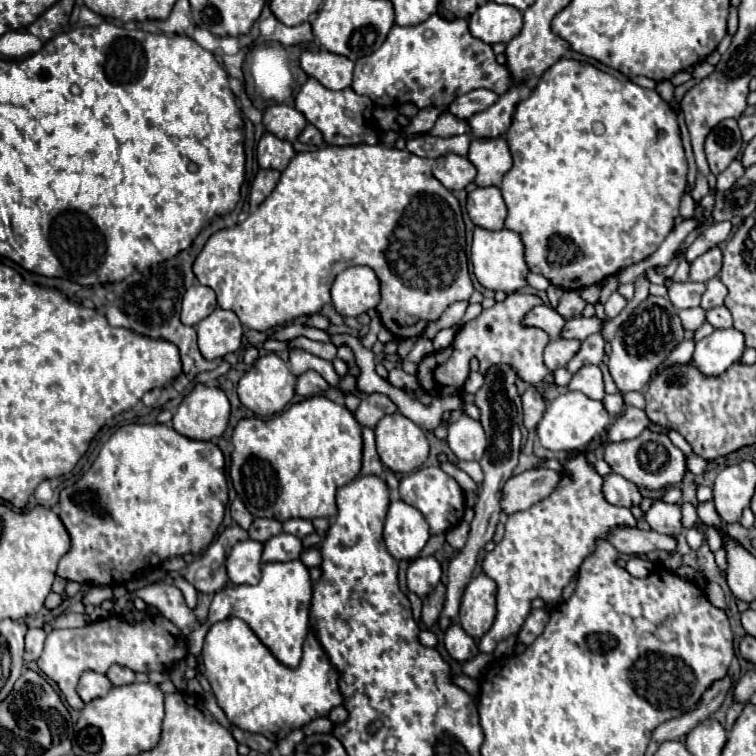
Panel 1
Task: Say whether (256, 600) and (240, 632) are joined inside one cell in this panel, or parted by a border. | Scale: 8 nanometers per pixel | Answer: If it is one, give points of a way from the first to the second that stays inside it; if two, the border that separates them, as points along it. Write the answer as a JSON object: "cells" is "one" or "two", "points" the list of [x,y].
{"cells":"two","points":[[204,648],[204,639],[206,639],[208,629],[214,623],[224,621],[224,619],[232,616],[242,619],[256,634],[256,637],[274,654]]}

